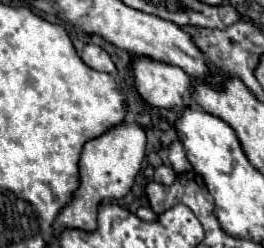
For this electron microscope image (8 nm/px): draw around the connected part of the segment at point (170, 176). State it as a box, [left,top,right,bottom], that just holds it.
[153,166,175,184]

